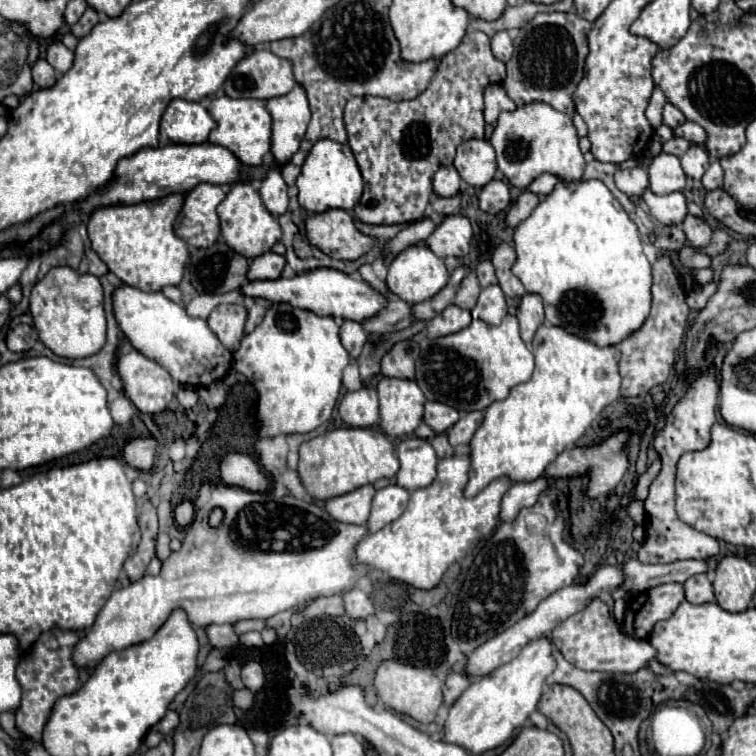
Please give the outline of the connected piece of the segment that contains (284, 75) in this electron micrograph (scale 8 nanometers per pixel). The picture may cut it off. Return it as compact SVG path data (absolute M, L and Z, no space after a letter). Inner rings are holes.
M253 50L249 56L245 56L229 74L229 78L223 84L223 90L231 98L257 98L257 100L269 100L275 96L285 96L295 86L293 68L289 60L283 60L267 50Z

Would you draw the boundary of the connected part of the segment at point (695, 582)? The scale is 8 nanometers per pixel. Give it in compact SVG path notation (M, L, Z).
M697 574L691 576L685 584L685 600L691 604L705 604L705 602L715 602L715 594L713 594L713 586L707 578L707 574Z

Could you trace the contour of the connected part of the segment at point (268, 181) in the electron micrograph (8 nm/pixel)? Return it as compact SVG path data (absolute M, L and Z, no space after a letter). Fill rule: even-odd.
M277 168L269 170L265 180L261 182L261 188L259 188L259 194L261 194L261 200L265 204L265 208L273 214L273 216L279 216L287 210L287 184L281 176L281 172Z

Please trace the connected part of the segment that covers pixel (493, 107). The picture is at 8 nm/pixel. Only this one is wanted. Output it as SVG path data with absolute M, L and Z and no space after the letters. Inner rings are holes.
M489 84L485 88L485 122L495 124L499 112L503 110L515 110L515 104L505 94L501 84Z

